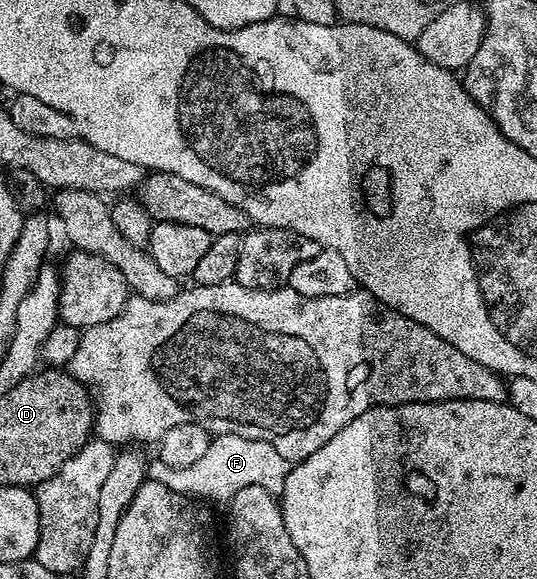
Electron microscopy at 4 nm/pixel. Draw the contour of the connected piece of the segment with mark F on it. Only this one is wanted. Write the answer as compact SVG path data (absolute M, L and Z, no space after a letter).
M223 433L210 440L207 455L203 455L203 459L182 469L167 467L167 463L157 459L154 460L154 465L152 462L148 466L147 477L150 481L163 483L163 487L171 487L176 493L183 493L194 499L214 497L215 500L225 503L239 491L243 491L243 487L263 487L269 493L280 494L290 468L290 462L285 461L283 455L279 455L279 451L271 447L271 443Z

